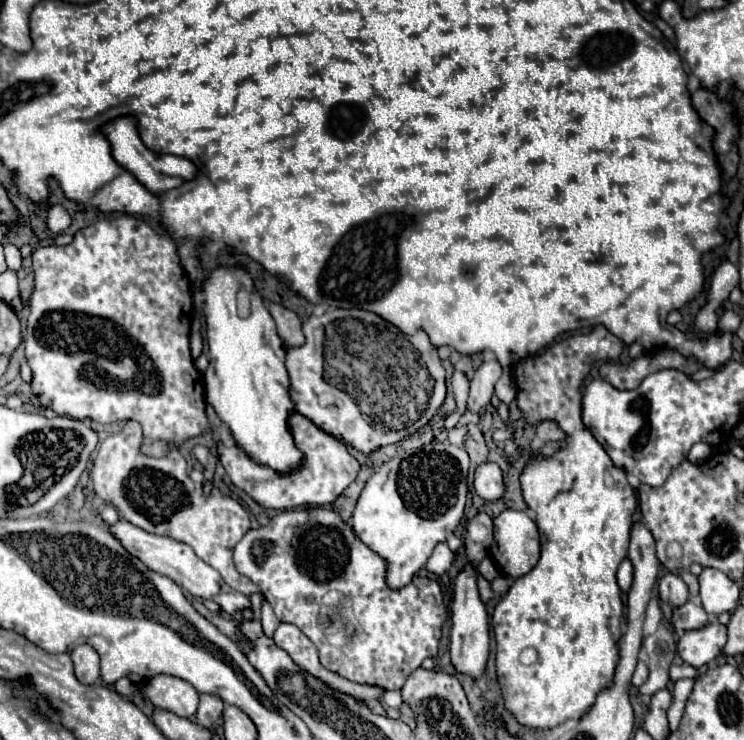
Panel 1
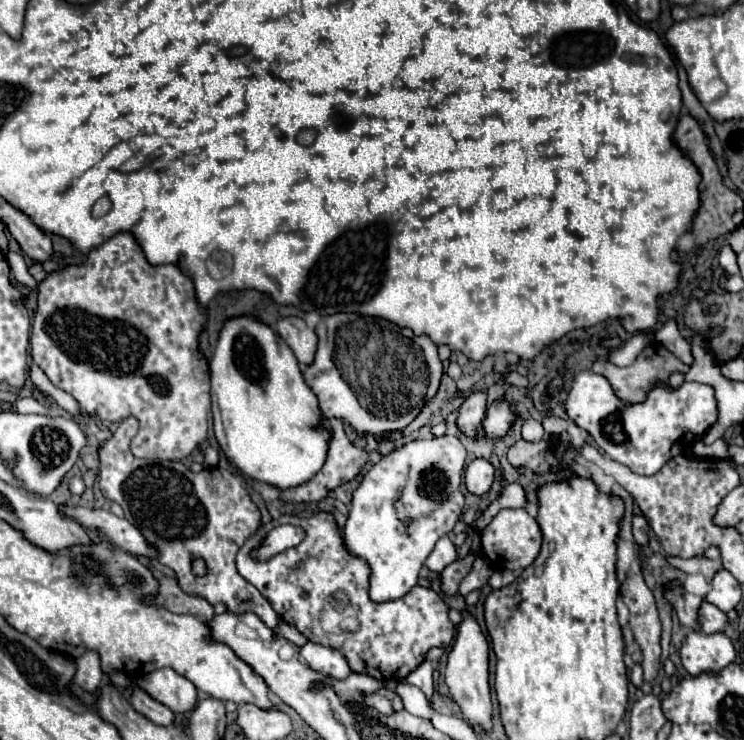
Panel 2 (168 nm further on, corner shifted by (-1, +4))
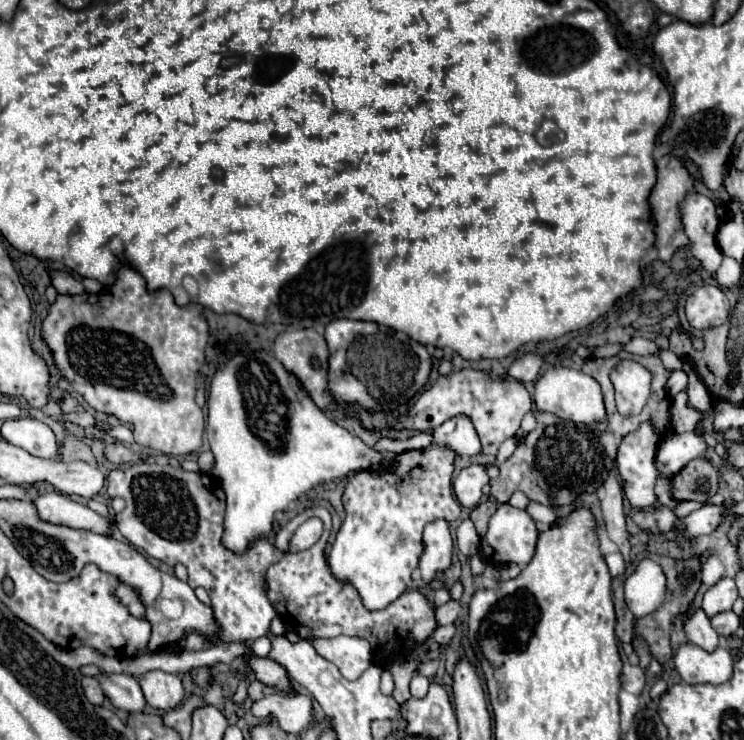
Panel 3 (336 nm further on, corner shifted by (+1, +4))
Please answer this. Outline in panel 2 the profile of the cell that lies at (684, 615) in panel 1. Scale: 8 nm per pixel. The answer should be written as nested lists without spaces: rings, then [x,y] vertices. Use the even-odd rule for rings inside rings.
[[[704,601],[700,607],[698,621],[700,621],[700,627],[704,633],[720,633],[720,631],[724,631],[724,627],[728,623],[728,615],[724,611],[720,611],[718,607],[710,605],[708,601]]]

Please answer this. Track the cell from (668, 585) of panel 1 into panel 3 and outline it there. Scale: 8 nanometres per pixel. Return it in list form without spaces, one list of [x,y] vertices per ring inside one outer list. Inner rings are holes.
[[[696,609],[694,613],[690,613],[684,621],[684,633],[688,637],[690,643],[706,649],[706,651],[714,651],[720,641],[718,641],[718,633],[712,629],[708,615],[702,609]]]

